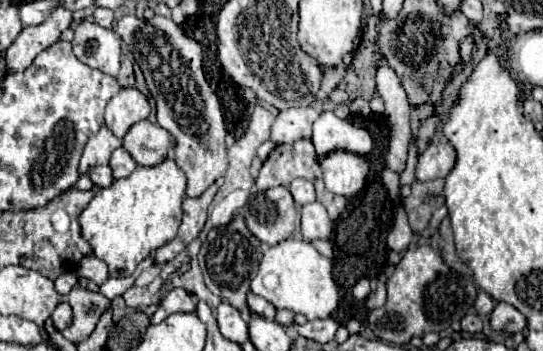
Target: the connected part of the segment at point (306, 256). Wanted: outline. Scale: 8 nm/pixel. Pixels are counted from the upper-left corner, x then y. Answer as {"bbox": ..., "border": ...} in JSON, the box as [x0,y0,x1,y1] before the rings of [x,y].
{"bbox":[251,240,339,320],"border":[[[283,240],[265,250],[259,272],[251,282],[251,292],[271,302],[277,310],[291,310],[307,316],[307,320],[329,318],[339,304],[339,292],[333,282],[333,264],[321,256],[307,240]]]}

